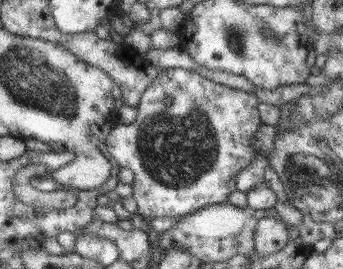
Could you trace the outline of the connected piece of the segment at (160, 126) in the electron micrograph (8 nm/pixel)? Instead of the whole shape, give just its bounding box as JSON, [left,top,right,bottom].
[105,68,262,221]

